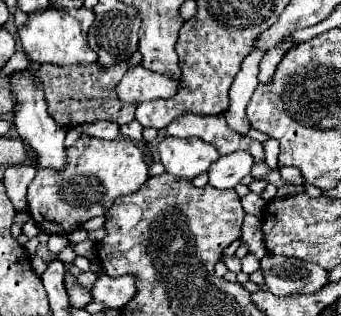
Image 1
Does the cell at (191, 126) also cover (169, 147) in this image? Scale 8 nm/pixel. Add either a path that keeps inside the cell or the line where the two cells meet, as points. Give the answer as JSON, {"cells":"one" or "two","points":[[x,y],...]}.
{"cells":"two","points":[[167,136],[179,139],[199,137],[199,139],[213,145],[220,153],[220,156]]}

